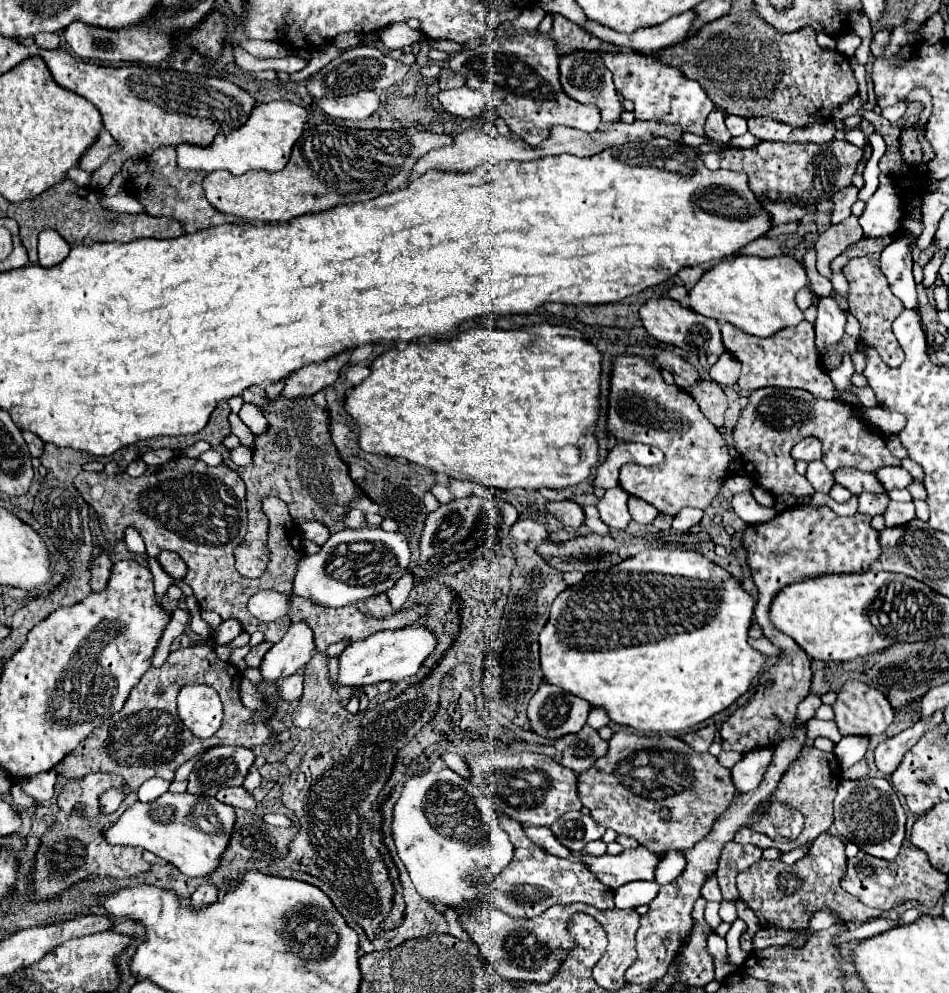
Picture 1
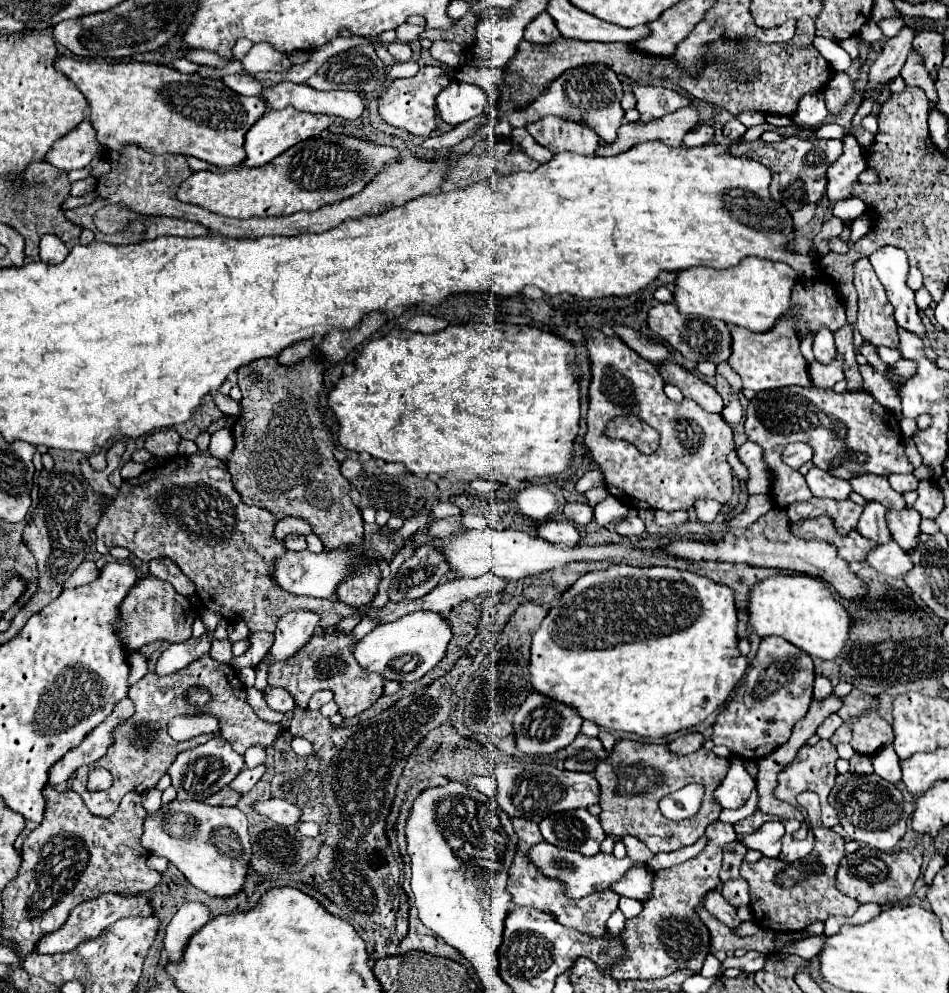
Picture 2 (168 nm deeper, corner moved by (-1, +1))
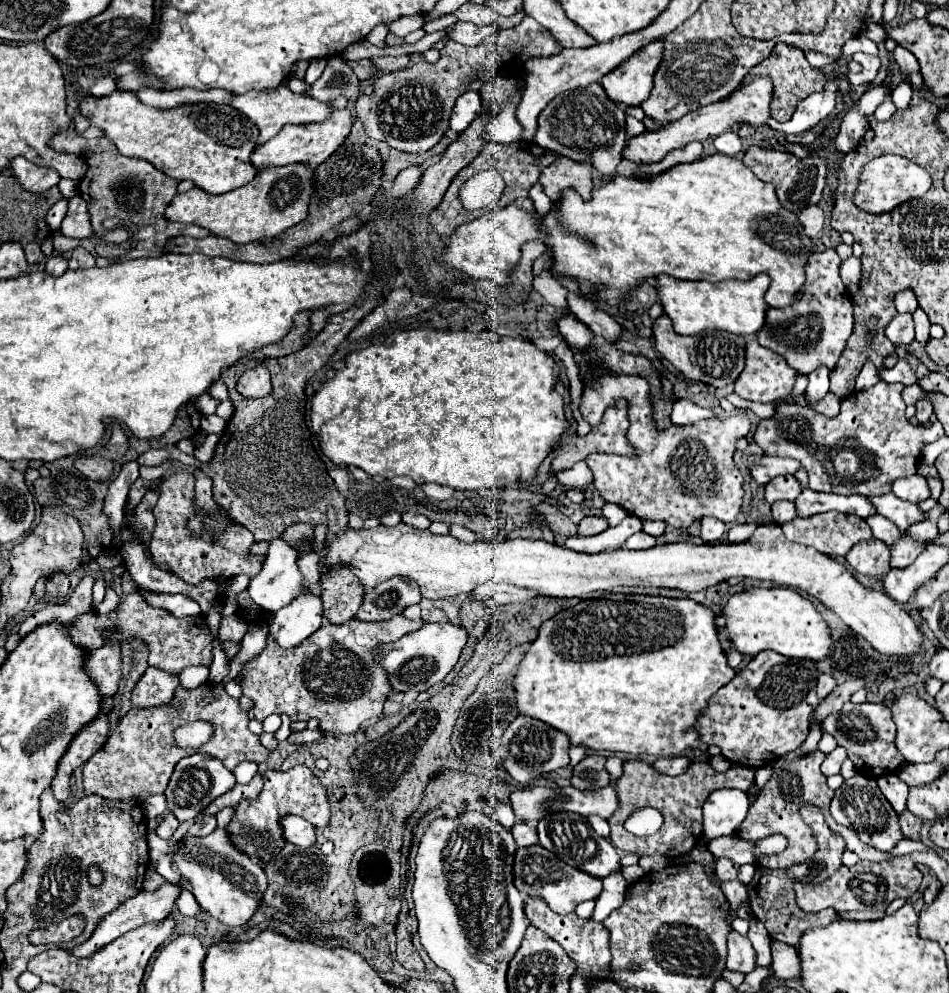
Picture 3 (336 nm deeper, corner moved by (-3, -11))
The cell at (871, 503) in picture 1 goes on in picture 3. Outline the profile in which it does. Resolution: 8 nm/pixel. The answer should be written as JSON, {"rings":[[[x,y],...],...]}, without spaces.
{"rings":[[[878,538],[858,542],[848,554],[848,564],[864,576],[880,578],[890,568],[890,546]]]}

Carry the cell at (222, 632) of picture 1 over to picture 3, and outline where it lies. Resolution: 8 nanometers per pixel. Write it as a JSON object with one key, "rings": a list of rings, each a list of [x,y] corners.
{"rings":[[[150,666],[132,692],[132,706],[146,708],[168,702],[178,688],[178,674],[166,674],[160,668]]]}

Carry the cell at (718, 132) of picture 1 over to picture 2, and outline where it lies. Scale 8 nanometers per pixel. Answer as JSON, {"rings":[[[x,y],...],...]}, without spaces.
{"rings":[[[700,124],[684,136],[684,146],[704,146],[714,138],[714,128],[710,124]]]}

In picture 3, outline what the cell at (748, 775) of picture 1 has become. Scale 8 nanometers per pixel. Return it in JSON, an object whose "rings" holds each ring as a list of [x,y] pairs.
{"rings":[[[714,790],[704,802],[704,838],[734,834],[748,814],[748,794],[742,790]]]}

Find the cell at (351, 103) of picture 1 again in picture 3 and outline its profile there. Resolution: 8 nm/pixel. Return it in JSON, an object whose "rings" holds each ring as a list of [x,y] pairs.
{"rings":[[[278,86],[276,90],[260,90],[260,92],[250,92],[250,94],[236,96],[236,98],[232,98],[230,106],[234,106],[240,112],[244,112],[260,128],[260,136],[258,137],[256,146],[259,146],[262,142],[266,142],[268,138],[276,136],[284,124],[326,122],[332,116],[332,106],[330,104],[318,102],[318,100],[314,100],[308,94],[294,94],[286,86]]]}

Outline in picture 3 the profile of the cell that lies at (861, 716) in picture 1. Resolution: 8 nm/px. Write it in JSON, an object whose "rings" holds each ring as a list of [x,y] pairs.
{"rings":[[[836,746],[836,748],[826,756],[826,760],[824,760],[824,764],[822,764],[822,772],[824,772],[826,776],[838,774],[840,768],[842,768],[842,762],[844,762],[846,758],[848,758],[846,750],[844,750],[842,746]]]}

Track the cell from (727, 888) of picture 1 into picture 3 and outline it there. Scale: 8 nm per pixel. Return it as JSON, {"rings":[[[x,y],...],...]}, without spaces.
{"rings":[[[718,858],[718,860],[716,860],[716,876],[718,876],[722,882],[726,882],[726,880],[736,880],[738,868],[740,868],[740,864],[732,862],[730,858]]]}

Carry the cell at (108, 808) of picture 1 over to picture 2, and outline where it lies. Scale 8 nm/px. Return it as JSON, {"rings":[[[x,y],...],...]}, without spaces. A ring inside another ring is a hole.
{"rings":[[[204,654],[198,660],[194,660],[192,664],[188,664],[186,668],[182,668],[174,674],[168,674],[168,676],[156,676],[154,672],[148,672],[142,680],[138,680],[128,690],[128,698],[134,702],[136,714],[114,732],[114,744],[108,748],[108,752],[100,760],[96,760],[92,764],[86,764],[86,766],[80,766],[76,770],[74,780],[72,780],[72,788],[82,796],[84,804],[88,806],[88,810],[94,816],[96,814],[98,816],[112,816],[118,808],[118,802],[122,800],[122,796],[126,792],[142,794],[142,792],[150,790],[166,774],[168,766],[174,762],[174,758],[180,752],[194,748],[194,740],[174,742],[166,732],[168,720],[172,716],[200,712],[200,706],[192,706],[186,700],[188,690],[194,688],[194,686],[208,690],[212,696],[218,696],[218,702],[210,700],[206,710],[210,710],[210,714],[214,714],[220,720],[218,736],[222,736],[226,742],[230,742],[230,746],[238,754],[244,754],[254,744],[260,744],[260,746],[268,748],[276,740],[280,726],[278,724],[266,724],[264,720],[260,720],[254,714],[254,710],[250,708],[250,704],[246,700],[246,688],[238,680],[232,666],[220,664],[220,662],[212,660],[208,654]],[[92,768],[106,768],[108,772],[112,772],[114,782],[106,792],[90,792],[86,788],[88,772]]]}

